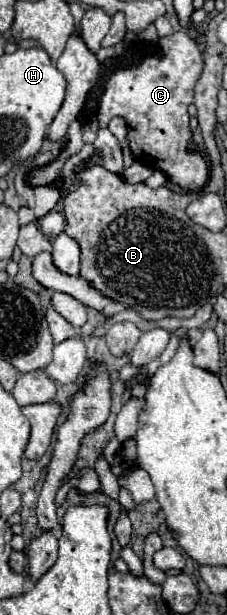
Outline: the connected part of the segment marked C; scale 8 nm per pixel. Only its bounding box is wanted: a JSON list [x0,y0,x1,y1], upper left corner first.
[98,30,208,192]

